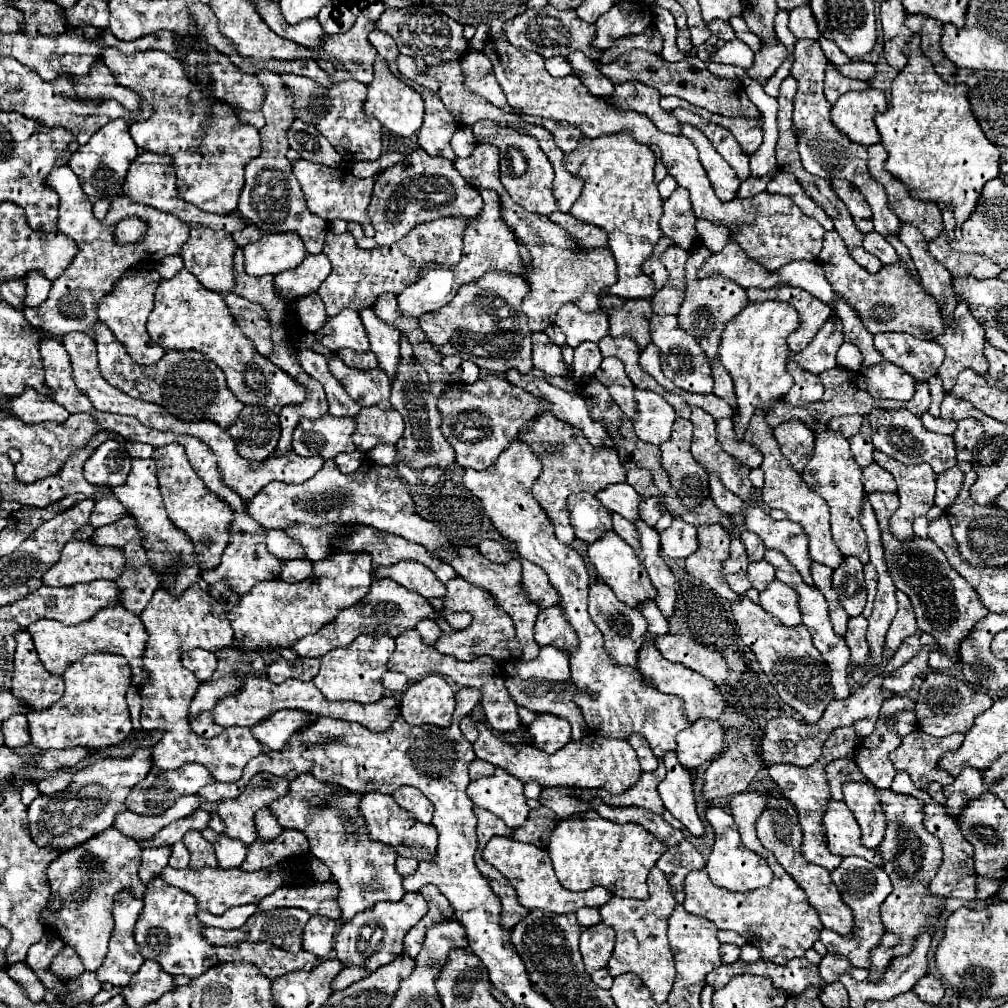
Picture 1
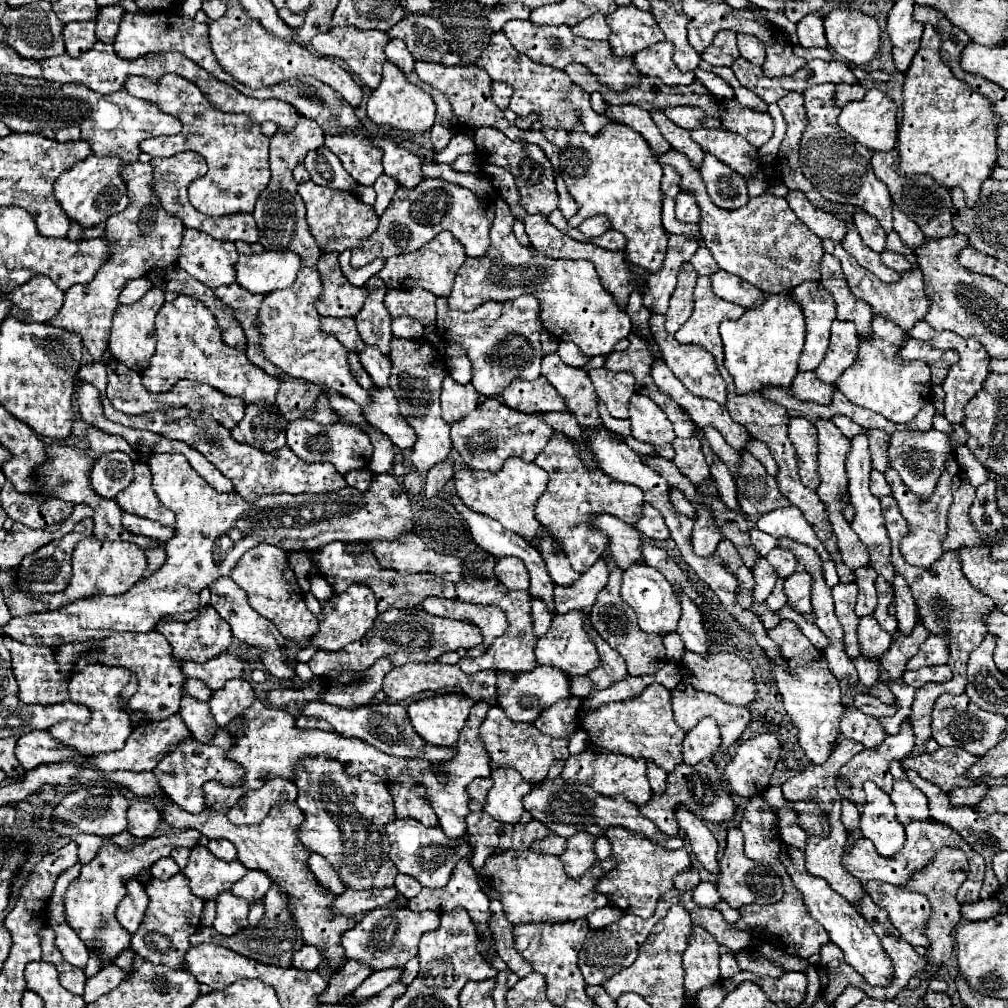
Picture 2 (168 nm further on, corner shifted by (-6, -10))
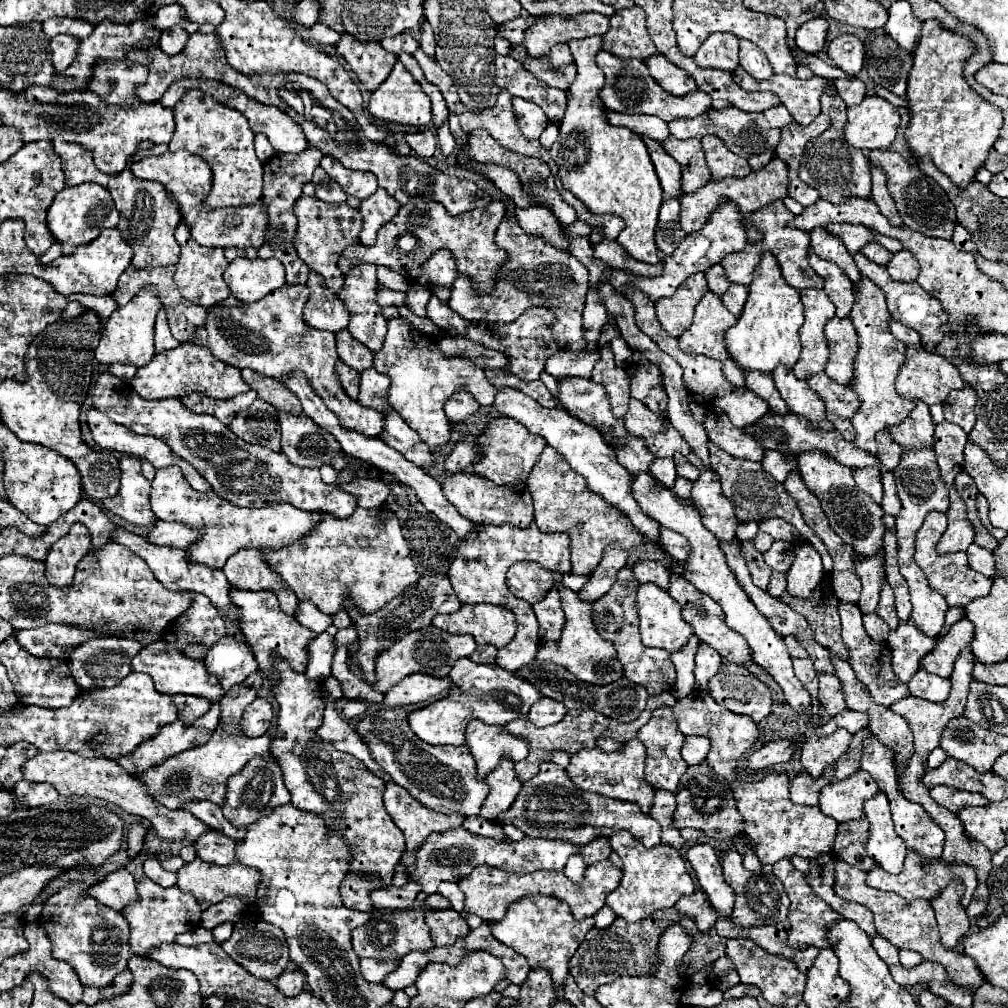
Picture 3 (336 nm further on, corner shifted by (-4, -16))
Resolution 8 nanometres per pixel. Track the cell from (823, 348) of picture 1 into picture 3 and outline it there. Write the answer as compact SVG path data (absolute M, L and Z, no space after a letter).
M833 320L825 326L827 346L829 346L829 362L825 374L837 384L849 384L853 378L853 352L857 352L857 332L853 332L851 320Z

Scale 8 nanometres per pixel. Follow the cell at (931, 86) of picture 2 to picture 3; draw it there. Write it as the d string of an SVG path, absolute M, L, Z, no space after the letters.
M925 20L907 86L911 110L911 120L905 130L907 148L917 158L931 156L933 164L959 188L966 188L975 179L1003 126L1001 110L973 92L963 78L963 64L971 54L973 42L969 38L941 28L935 20Z

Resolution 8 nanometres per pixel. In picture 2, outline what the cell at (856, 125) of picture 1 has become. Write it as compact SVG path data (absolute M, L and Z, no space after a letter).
M873 88L865 94L863 100L843 106L839 126L869 150L891 150L895 148L897 140L897 106L885 92Z

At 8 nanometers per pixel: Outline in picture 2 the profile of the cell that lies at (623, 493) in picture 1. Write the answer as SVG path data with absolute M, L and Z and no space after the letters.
M643 504L643 516L635 528L651 540L669 540L671 538L671 532L667 530L663 514L659 510L647 506L647 504Z

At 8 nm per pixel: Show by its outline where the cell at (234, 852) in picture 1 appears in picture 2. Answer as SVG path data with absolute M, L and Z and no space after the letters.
M209 840L207 848L211 850L211 854L215 854L219 860L231 862L237 858L237 850L229 840Z

